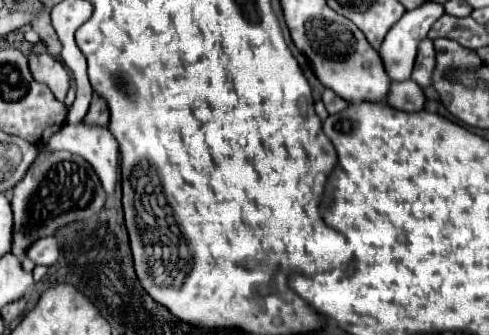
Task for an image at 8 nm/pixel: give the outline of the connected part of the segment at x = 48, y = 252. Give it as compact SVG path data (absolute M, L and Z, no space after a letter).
M44 237L38 243L34 243L34 249L26 253L36 265L54 265L60 257L60 241L56 237Z

